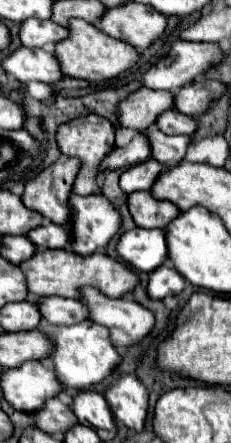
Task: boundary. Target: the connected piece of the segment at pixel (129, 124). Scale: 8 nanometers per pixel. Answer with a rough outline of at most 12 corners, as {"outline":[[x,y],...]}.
{"outline":[[141,88],[119,104],[119,122],[145,132],[175,110],[173,92]]}

